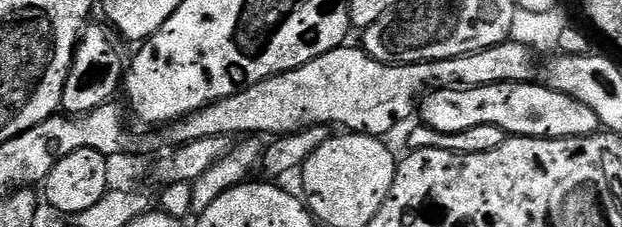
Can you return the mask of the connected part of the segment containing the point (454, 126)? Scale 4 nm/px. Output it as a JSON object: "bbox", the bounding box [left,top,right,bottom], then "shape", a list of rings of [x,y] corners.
{"bbox":[420,83,599,137],"shape":[[[504,83],[471,89],[438,89],[427,93],[420,102],[420,121],[430,129],[445,133],[468,131],[468,127],[491,125],[500,127],[515,137],[587,137],[599,132],[596,111],[590,110],[580,99],[560,95],[544,83]]]}

